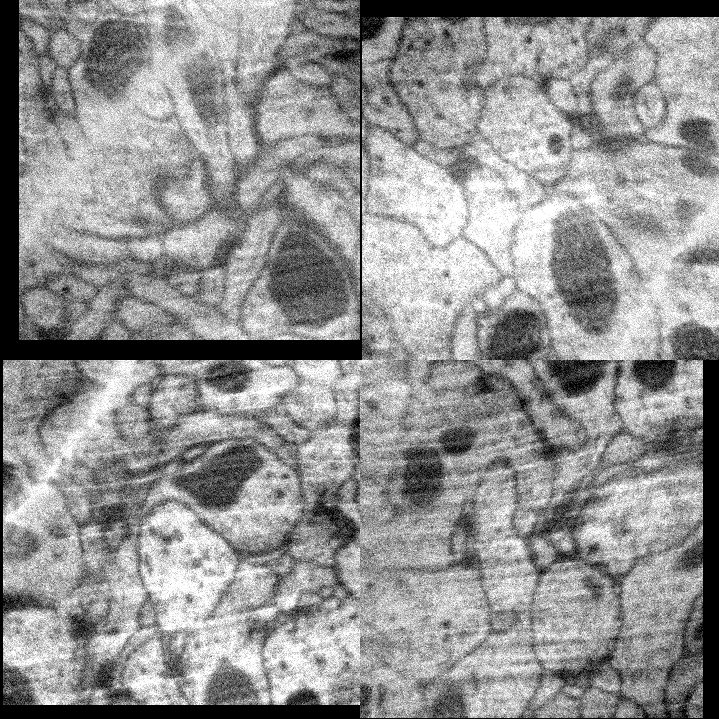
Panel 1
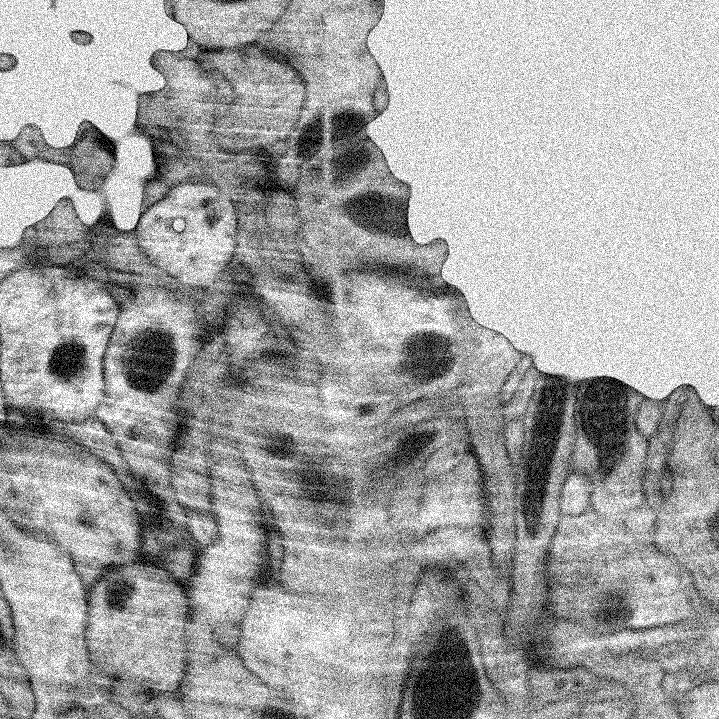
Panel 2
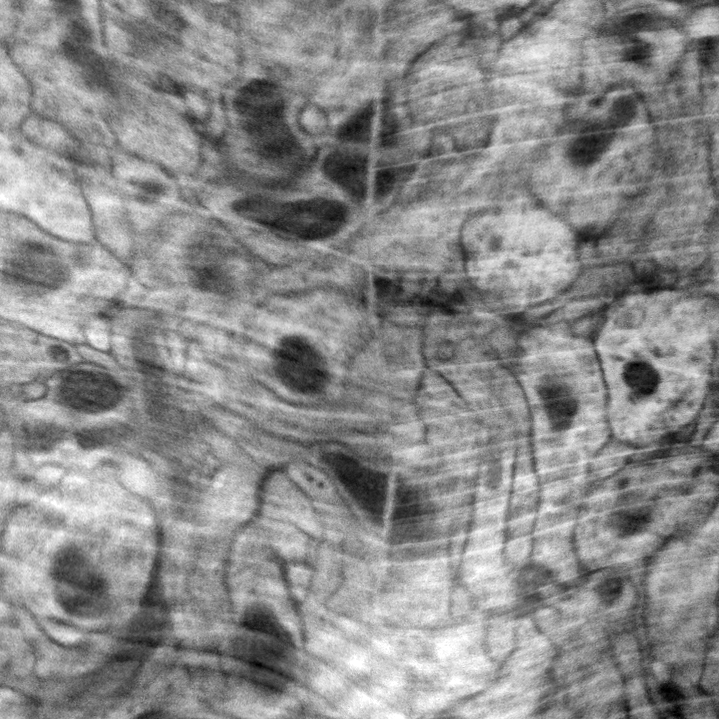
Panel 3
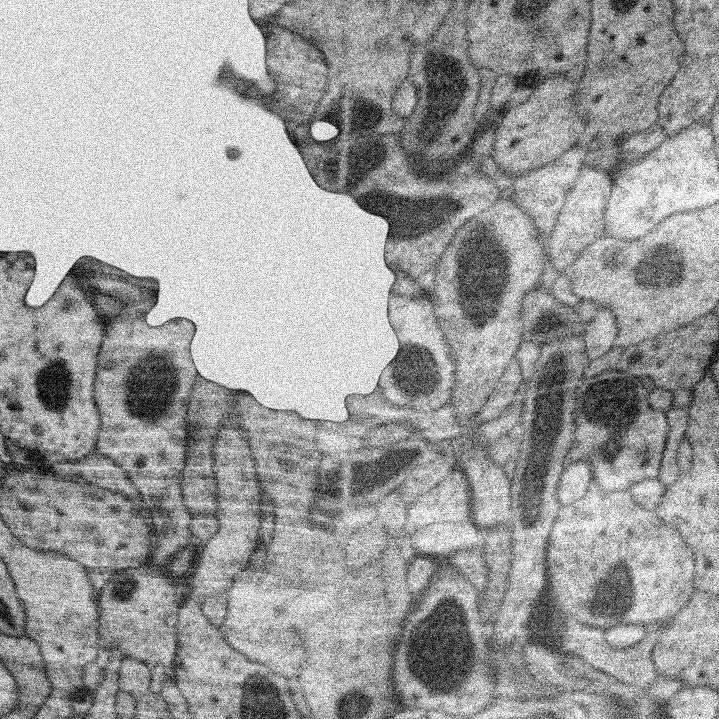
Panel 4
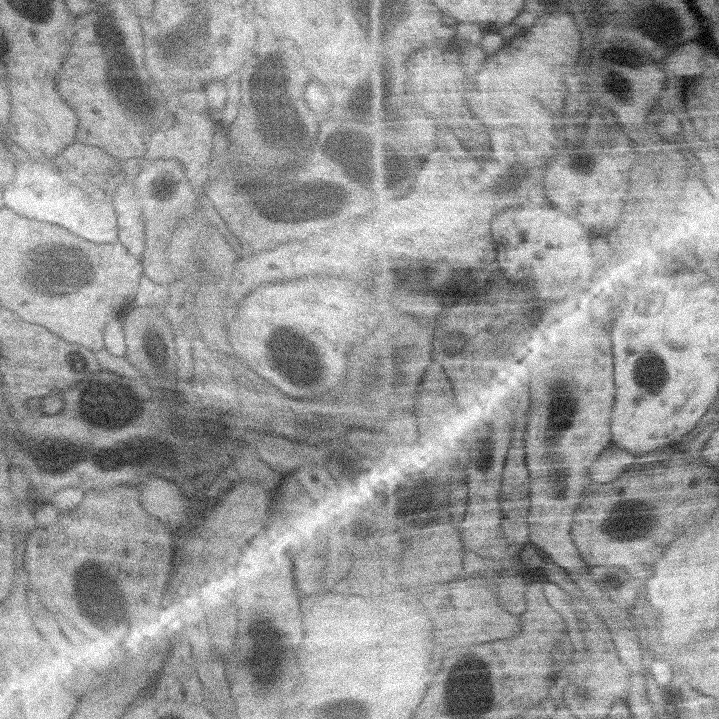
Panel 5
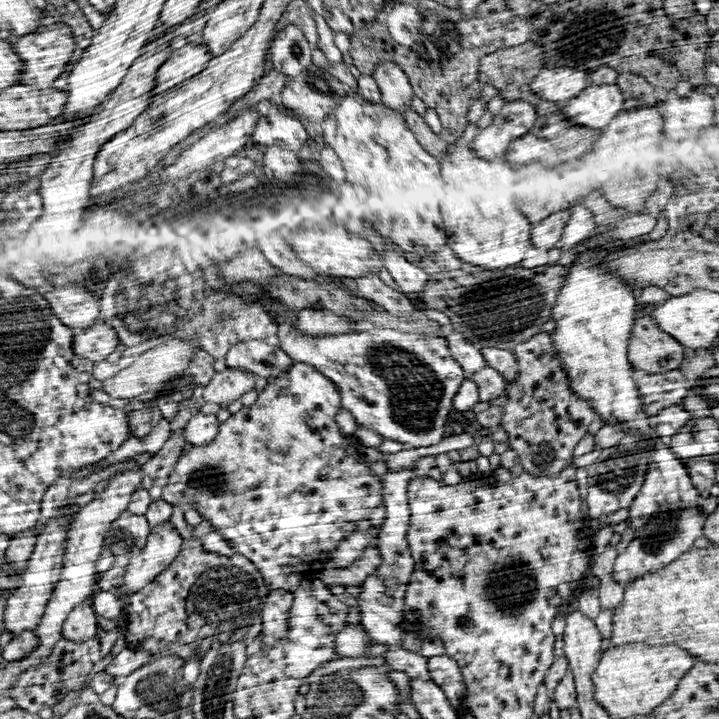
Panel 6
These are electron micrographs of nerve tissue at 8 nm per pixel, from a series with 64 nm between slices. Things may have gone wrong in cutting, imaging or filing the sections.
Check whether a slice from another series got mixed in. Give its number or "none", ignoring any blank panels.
6

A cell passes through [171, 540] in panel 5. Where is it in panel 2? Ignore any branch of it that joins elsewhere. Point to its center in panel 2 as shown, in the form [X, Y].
[620, 580]

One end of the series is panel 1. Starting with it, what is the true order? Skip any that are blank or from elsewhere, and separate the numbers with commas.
1, 2, 4, 3, 5

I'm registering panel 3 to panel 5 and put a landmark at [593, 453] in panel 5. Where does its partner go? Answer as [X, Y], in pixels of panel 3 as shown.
[596, 448]

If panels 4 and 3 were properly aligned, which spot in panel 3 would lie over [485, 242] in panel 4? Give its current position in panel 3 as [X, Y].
[205, 237]

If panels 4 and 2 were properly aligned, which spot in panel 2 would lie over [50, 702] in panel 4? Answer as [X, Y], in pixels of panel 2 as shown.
[34, 716]

